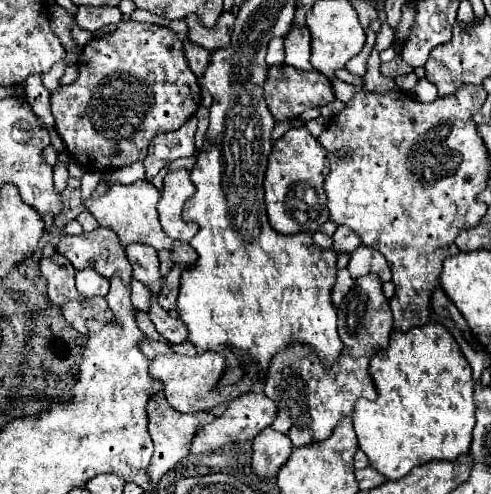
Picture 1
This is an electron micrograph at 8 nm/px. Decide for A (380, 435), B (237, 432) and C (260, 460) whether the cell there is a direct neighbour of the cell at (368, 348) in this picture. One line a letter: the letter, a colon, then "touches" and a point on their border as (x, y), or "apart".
A: touches (371, 376)
B: touches (274, 404)
C: touches (282, 433)

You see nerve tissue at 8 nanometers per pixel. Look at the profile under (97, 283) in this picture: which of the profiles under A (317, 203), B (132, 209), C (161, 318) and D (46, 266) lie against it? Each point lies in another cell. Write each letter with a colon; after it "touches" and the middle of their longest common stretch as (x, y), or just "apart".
A: apart
B: apart
C: apart
D: touches (76, 287)

